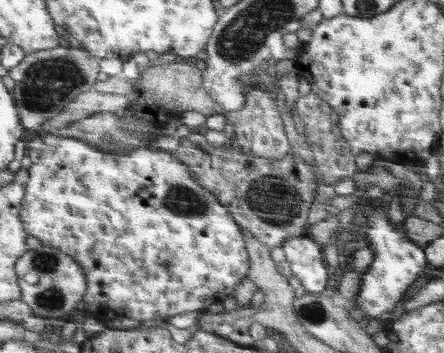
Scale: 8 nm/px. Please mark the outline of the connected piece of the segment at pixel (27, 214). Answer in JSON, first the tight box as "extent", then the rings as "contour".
{"extent":[21,133,249,322],"contour":[[[54,133],[43,134],[26,143],[26,154],[32,164],[29,167],[29,180],[25,185],[25,197],[21,203],[21,222],[25,230],[37,237],[41,243],[53,247],[62,253],[68,253],[85,270],[88,289],[85,291],[83,303],[86,304],[85,315],[98,321],[107,322],[116,317],[129,317],[138,321],[150,319],[167,320],[188,313],[188,311],[206,312],[212,303],[223,302],[228,295],[233,295],[234,288],[249,271],[249,252],[245,244],[241,226],[230,217],[229,209],[217,200],[217,197],[202,184],[199,184],[190,173],[185,172],[186,164],[178,158],[172,157],[168,152],[160,151],[154,145],[126,150],[119,156],[100,151],[84,141],[72,137],[60,137]]]}

